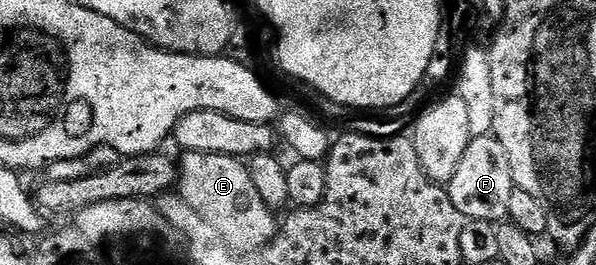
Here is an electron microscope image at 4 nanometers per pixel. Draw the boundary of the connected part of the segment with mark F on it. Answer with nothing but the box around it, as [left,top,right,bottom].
[448,134,514,224]

